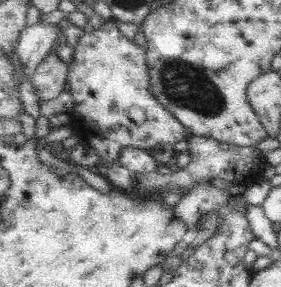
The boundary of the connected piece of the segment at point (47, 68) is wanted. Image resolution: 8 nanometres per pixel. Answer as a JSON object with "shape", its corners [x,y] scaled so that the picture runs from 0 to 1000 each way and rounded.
{"shape":[[[206,174],[174,188],[135,237],[114,300],[142,341],[142,355],[192,348],[221,321],[242,317],[235,293],[249,254],[246,223],[206,195]]]}

